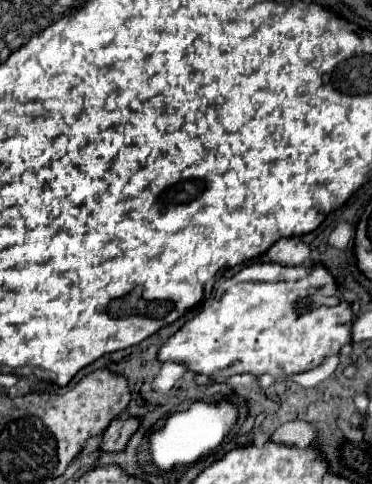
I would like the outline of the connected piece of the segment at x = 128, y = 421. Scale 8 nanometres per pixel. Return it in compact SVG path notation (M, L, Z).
M120 418L120 420L110 422L106 432L102 434L100 450L104 450L104 452L120 452L120 450L124 450L130 436L138 430L138 424L140 422L136 418Z

